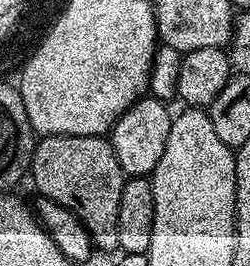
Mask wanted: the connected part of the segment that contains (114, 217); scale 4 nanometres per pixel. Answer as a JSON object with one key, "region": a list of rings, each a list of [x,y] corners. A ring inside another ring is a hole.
{"region":[[[54,135],[53,137],[40,137],[32,150],[32,163],[30,166],[30,181],[36,184],[36,193],[41,197],[50,199],[54,203],[62,203],[86,227],[92,236],[92,244],[97,250],[120,249],[118,243],[118,203],[122,203],[122,187],[126,175],[118,163],[118,155],[114,155],[114,147],[107,136],[94,135]]]}

